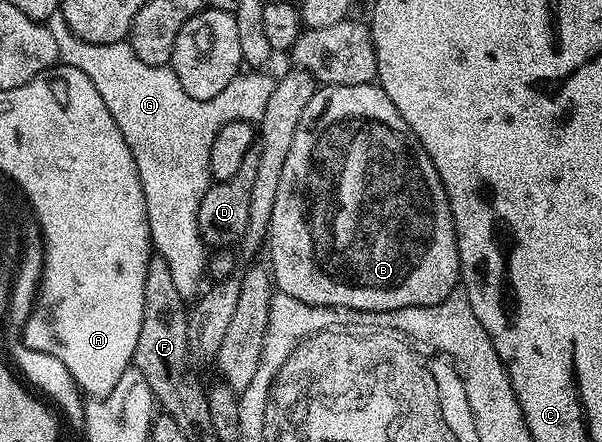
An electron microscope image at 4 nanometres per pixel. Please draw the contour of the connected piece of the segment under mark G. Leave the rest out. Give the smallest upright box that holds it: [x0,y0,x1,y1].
[58,37,274,298]

